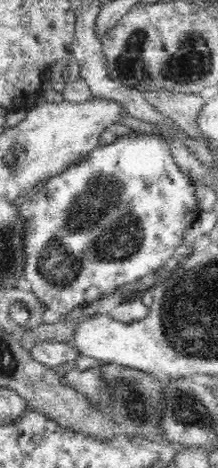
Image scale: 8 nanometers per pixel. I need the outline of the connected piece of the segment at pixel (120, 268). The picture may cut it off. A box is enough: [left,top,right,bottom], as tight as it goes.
[16,131,201,324]

